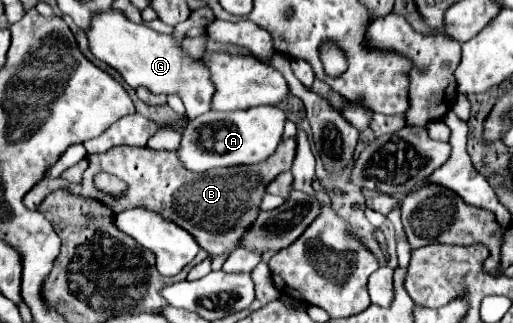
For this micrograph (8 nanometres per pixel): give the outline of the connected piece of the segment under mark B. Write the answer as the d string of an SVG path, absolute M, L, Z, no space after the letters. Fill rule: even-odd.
M288 138L280 142L280 146L272 156L268 156L264 162L258 162L254 166L228 166L228 168L212 168L206 172L190 172L182 166L176 152L116 146L104 154L90 154L90 166L84 172L84 180L80 186L68 184L66 180L40 180L24 196L24 204L26 208L36 210L44 200L44 196L48 196L48 192L56 188L68 188L74 194L102 200L108 208L114 210L114 214L120 214L122 210L136 208L136 206L152 208L154 212L160 212L170 220L176 220L176 224L180 224L182 228L188 228L188 232L196 236L196 242L208 254L212 256L230 254L240 244L242 236L256 222L266 186L278 174L290 170L294 152L296 152L296 142L294 138ZM100 172L108 172L112 176L118 176L122 182L126 182L128 188L122 192L122 196L106 194L94 186L94 176Z

